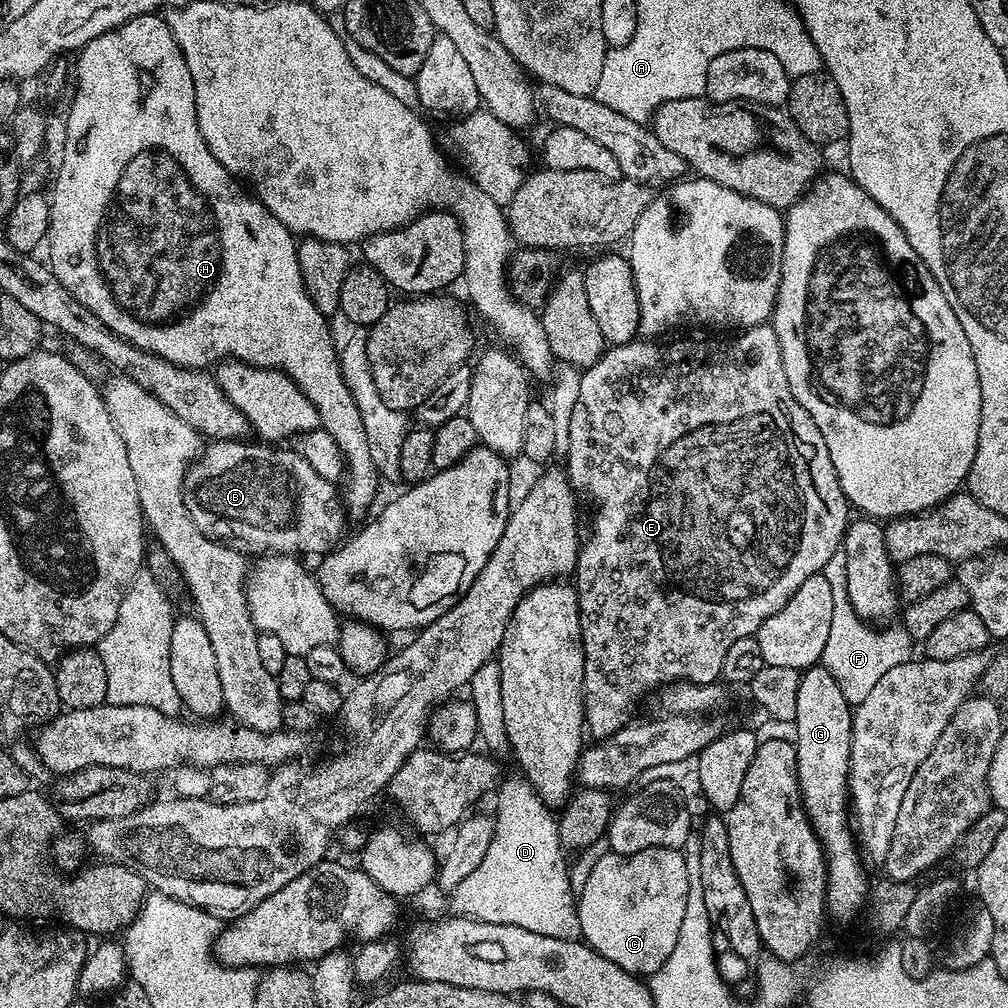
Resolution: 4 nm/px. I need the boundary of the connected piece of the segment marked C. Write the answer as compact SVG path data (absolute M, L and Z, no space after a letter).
M647 848L629 856L611 850L605 853L593 862L584 880L584 889L578 892L576 913L580 919L580 936L598 954L610 958L610 962L622 966L622 970L630 975L650 977L660 969L662 962L666 962L666 958L670 958L670 950L674 950L674 942L678 942L690 887L689 861L688 864L684 861L685 853L678 848Z

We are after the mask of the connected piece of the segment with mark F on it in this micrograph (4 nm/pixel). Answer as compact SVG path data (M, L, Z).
M838 610L834 614L834 623L830 626L830 638L826 638L826 650L822 657L822 666L834 674L842 694L850 705L858 705L870 689L878 683L886 670L893 669L913 659L914 641L905 628L896 626L893 632L879 632L879 627L865 622L851 610Z

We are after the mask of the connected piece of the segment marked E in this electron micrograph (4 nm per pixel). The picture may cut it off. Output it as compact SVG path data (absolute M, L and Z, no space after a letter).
M771 323L755 324L752 328L746 328L737 331L737 336L732 336L729 340L672 340L669 344L659 344L661 341L656 338L637 338L630 341L629 344L618 344L609 347L598 358L598 362L594 362L591 366L583 369L580 373L581 386L579 387L578 402L574 405L574 414L571 415L570 423L570 448L566 457L566 471L568 479L572 481L572 487L577 493L586 495L592 498L593 504L596 506L596 513L592 516L592 529L587 529L586 535L583 537L580 553L576 559L576 570L574 573L574 587L576 589L576 597L578 598L578 606L580 607L580 633L582 634L582 642L584 643L584 722L589 733L592 732L597 741L608 739L613 736L618 730L625 728L633 719L632 716L636 712L636 699L639 696L644 696L647 692L652 692L663 689L665 686L673 683L669 676L630 676L628 668L622 664L622 656L620 656L620 648L618 646L618 638L620 638L620 626L624 626L624 622L668 622L668 630L670 630L670 640L698 640L696 642L696 650L692 650L688 662L690 662L690 678L687 683L690 684L714 684L721 679L718 666L722 666L723 660L726 659L726 650L730 650L730 642L734 642L737 638L746 638L747 636L755 636L756 632L762 626L762 622L766 622L766 618L770 618L770 614L778 614L778 610L782 610L782 606L786 606L786 602L790 602L790 598L794 594L794 590L798 590L798 586L802 586L802 582L806 582L806 578L810 578L814 574L824 572L827 569L827 564L832 559L837 559L838 553L841 551L844 543L844 531L848 529L850 523L850 505L848 499L844 496L842 486L838 482L838 474L834 470L834 462L830 462L830 450L826 450L826 442L822 438L822 434L818 430L818 426L814 422L814 418L810 418L810 414L806 409L797 407L794 394L790 390L790 382L786 380L786 366L782 364L782 346L778 346L778 334L774 334Z

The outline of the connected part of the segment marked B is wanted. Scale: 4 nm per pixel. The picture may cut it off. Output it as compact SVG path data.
M213 440L203 445L196 461L184 476L186 510L202 530L202 534L221 542L241 540L249 544L256 554L297 554L313 552L316 558L333 551L341 543L346 521L346 509L341 493L333 481L317 474L291 447L269 446L264 442L248 444L244 440Z

